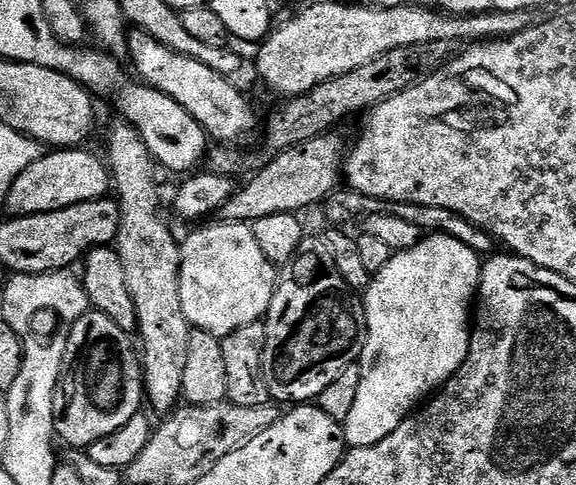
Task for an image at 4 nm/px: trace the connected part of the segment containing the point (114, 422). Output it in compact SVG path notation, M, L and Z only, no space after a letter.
M88 311L72 327L66 356L72 362L74 361L74 370L69 370L68 381L70 377L70 402L66 405L66 410L61 410L60 416L56 421L56 437L59 442L67 441L74 451L85 450L86 446L96 443L96 439L104 439L120 427L135 417L144 405L144 370L140 360L139 350L132 342L131 334L124 332L108 315Z

